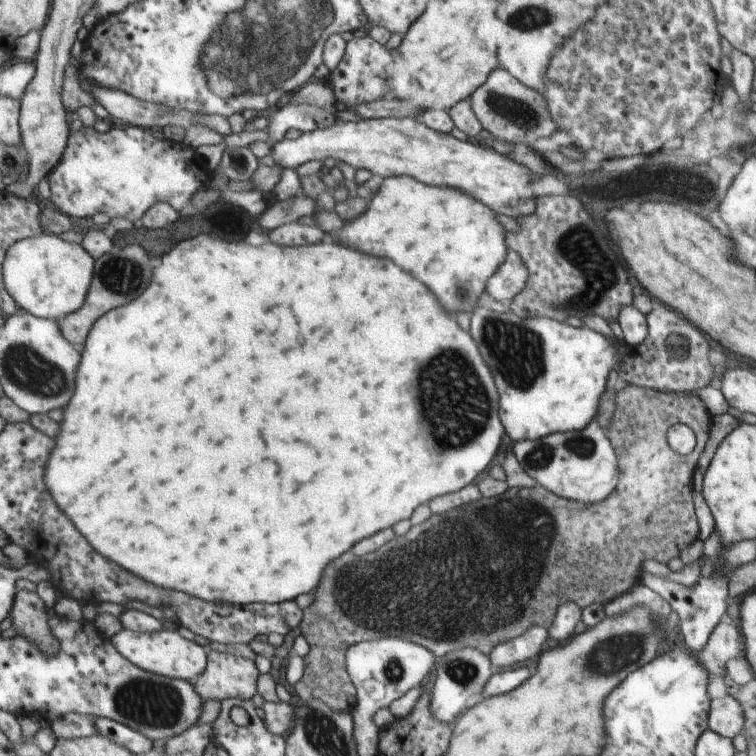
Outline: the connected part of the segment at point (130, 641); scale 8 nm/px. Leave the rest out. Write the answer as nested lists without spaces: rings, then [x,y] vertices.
[[[178,626],[174,629],[164,628],[160,632],[146,633],[138,632],[134,629],[124,629],[112,638],[116,648],[120,650],[128,660],[140,666],[148,672],[160,674],[160,676],[170,676],[196,682],[196,680],[205,672],[206,668],[206,650],[203,646],[198,646],[195,641],[184,638],[178,632]]]

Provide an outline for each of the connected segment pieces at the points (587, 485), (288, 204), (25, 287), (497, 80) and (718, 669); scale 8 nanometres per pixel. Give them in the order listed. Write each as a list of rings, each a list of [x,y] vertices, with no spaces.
[[[596,420],[581,431],[552,432],[538,440],[520,440],[514,445],[514,456],[520,466],[546,490],[574,502],[598,504],[616,490],[618,466],[616,454]]]
[[[301,193],[288,199],[277,201],[274,205],[270,205],[260,216],[258,220],[258,227],[264,231],[264,233],[270,233],[277,227],[296,223],[302,218],[300,216],[300,206],[306,208],[306,216],[314,214],[314,202],[303,196]]]
[[[46,232],[40,237],[23,239],[9,252],[5,263],[5,284],[22,309],[44,319],[62,320],[85,306],[96,271],[97,259],[82,243],[67,242]]]
[[[495,69],[489,74],[489,78],[486,82],[471,95],[471,107],[474,114],[478,117],[478,120],[482,123],[483,129],[488,130],[490,134],[498,138],[498,140],[504,140],[504,142],[510,142],[519,146],[530,146],[540,138],[548,138],[554,130],[556,130],[556,120],[552,122],[550,116],[548,116],[548,100],[544,102],[542,98],[543,94],[528,88],[525,84],[522,84],[517,77],[511,76],[505,69]]]
[[[724,616],[714,628],[706,646],[700,652],[685,648],[710,674],[719,674],[726,680],[726,662],[742,652],[742,640],[738,640],[740,630],[735,622]]]

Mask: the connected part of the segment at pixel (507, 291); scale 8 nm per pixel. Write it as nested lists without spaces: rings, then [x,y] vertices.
[[[510,250],[505,263],[489,280],[486,294],[496,302],[509,304],[519,292],[522,292],[527,280],[528,268],[525,262],[517,252]]]

